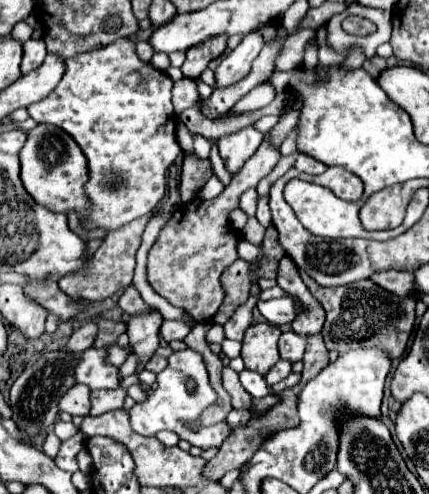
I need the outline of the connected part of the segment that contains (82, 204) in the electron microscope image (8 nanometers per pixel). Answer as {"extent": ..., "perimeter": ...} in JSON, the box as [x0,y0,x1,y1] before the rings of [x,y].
{"extent":[19,126,91,220],"perimeter":[[[35,126],[23,150],[19,152],[21,158],[21,182],[29,196],[43,208],[57,212],[57,214],[69,214],[71,210],[77,212],[79,220],[87,218],[83,210],[91,208],[91,200],[85,192],[85,184],[89,182],[89,166],[87,158],[83,156],[83,150],[77,146],[77,142],[63,134],[57,126]]]}

